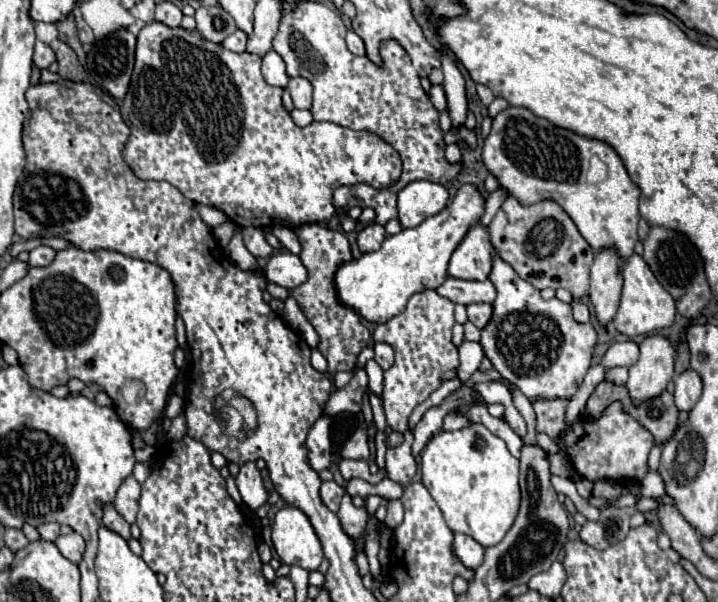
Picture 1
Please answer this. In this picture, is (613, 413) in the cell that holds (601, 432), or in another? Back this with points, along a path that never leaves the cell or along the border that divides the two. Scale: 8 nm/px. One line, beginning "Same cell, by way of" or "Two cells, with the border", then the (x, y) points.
Same cell, by way of (605, 423)

